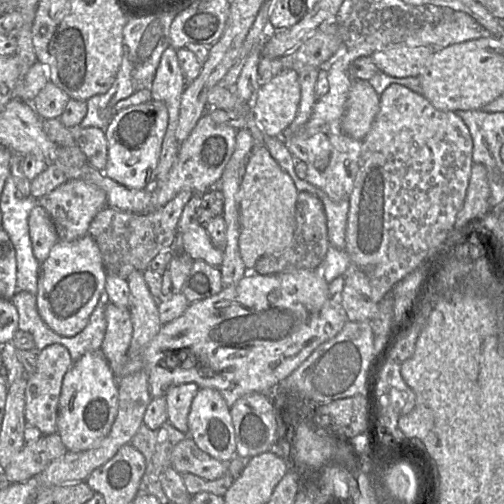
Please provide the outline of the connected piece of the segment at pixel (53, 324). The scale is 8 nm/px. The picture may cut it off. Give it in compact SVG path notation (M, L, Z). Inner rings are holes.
M89 234L70 242L58 240L39 267L35 297L44 323L63 337L80 333L96 306L105 299L107 275L97 243Z

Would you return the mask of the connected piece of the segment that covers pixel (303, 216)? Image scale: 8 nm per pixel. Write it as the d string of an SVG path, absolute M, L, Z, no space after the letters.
M305 191L299 192L296 202L295 231L291 245L288 248L286 248L283 252L261 257L256 262L253 271L248 272L255 272L260 275L272 275L277 273L297 271L300 269L314 270L320 267L321 263L325 258L329 246L330 243L327 234L327 219L322 202L315 195L312 195Z

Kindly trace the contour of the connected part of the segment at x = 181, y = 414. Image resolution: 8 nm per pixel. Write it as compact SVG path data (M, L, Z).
M194 383L172 386L165 394L168 420L176 429L188 435L188 415L193 398L199 390Z

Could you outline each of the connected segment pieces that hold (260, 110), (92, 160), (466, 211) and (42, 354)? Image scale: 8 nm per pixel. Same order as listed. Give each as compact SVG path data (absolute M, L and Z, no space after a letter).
M284 69L268 82L262 82L253 98L253 112L258 124L269 136L280 136L294 120L301 99L298 71Z
M80 125L70 128L70 131L82 152L87 157L87 163L103 171L107 164L108 142L105 130L97 127L83 128Z
M473 163L463 206L456 216L454 229L459 229L469 221L482 218L489 210L490 187L487 169Z
M52 344L45 347L40 352L37 352L36 371L33 375L27 376L27 386L25 390L25 420L28 426L38 428L44 436L57 432L57 415L62 382L73 362L70 353L63 345Z

